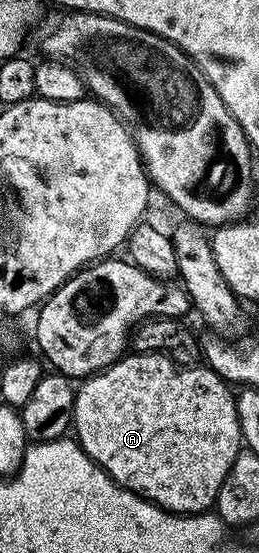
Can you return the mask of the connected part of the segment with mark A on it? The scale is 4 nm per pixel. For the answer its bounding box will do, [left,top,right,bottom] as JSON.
[71,353,243,515]

